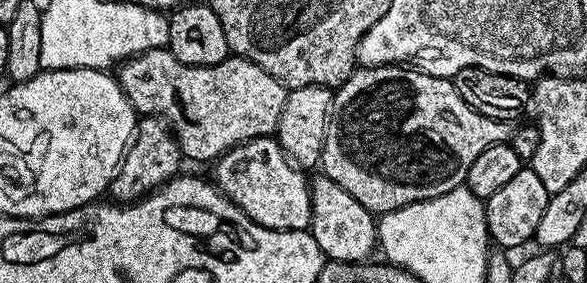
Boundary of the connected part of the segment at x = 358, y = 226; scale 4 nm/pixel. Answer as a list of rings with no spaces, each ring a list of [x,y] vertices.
[[[323,173],[312,176],[309,185],[309,201],[311,234],[326,260],[338,259],[344,263],[359,263],[372,256],[369,254],[378,246],[377,219],[374,212],[359,205],[359,201],[355,201],[355,197],[347,193],[347,189],[343,189]]]

